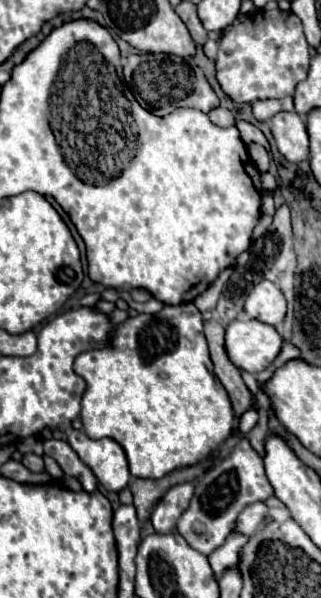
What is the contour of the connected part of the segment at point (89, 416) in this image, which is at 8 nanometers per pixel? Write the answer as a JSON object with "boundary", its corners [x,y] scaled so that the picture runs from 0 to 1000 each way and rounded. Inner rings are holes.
{"boundary":[[[598,505],[555,508],[555,512],[511,512],[492,525],[430,525],[417,532],[399,532],[399,535],[361,542],[355,555],[349,555],[349,565],[324,582],[293,582],[293,585],[274,585],[274,589],[255,589],[249,595],[237,595],[231,622],[243,629],[255,629],[262,639],[268,639],[268,652],[262,652],[255,672],[249,672],[255,676],[249,702],[255,702],[262,722],[280,732],[336,729],[336,732],[361,736],[386,749],[386,756],[399,763],[411,796],[430,796],[430,799],[505,799],[511,793],[523,793],[523,789],[536,789],[548,783],[617,776],[623,769],[660,763],[667,753],[679,753],[729,719],[729,689],[723,689],[710,659],[704,659],[692,639],[679,639],[679,632],[660,622],[660,602],[654,602],[648,575],[642,575],[642,565],[636,565],[636,555],[629,555],[629,525],[617,522],[617,515]]]}

